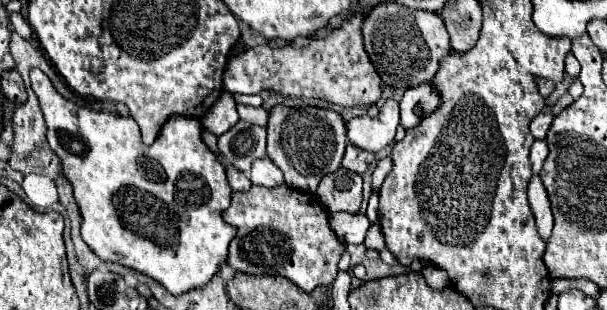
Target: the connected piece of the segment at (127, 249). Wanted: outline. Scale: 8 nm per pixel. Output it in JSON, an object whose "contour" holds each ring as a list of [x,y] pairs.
{"contour":[[[31,68],[31,86],[33,86],[33,92],[39,98],[39,106],[43,110],[45,122],[47,122],[47,142],[49,142],[51,150],[59,156],[61,168],[65,172],[65,178],[73,186],[73,196],[75,196],[75,202],[77,202],[79,212],[81,212],[81,238],[83,238],[83,242],[101,260],[105,260],[105,262],[111,260],[111,262],[117,262],[121,266],[133,268],[133,270],[137,270],[137,272],[141,272],[141,274],[157,280],[159,284],[163,284],[171,294],[183,294],[183,292],[187,292],[191,288],[207,284],[211,280],[211,276],[219,270],[219,264],[227,260],[227,246],[235,238],[237,230],[233,226],[225,224],[223,218],[221,218],[221,212],[229,206],[229,200],[231,200],[231,186],[227,182],[225,168],[221,166],[219,158],[201,140],[201,124],[199,124],[199,120],[183,118],[183,116],[171,116],[163,124],[163,128],[161,128],[159,136],[155,138],[155,142],[151,146],[147,146],[147,144],[143,144],[141,134],[139,134],[139,126],[137,126],[137,122],[131,116],[119,116],[119,114],[111,114],[111,112],[97,112],[97,110],[85,108],[85,106],[77,106],[75,102],[71,102],[65,96],[61,96],[53,88],[51,80],[47,78],[47,74],[43,74],[39,68]]]}

